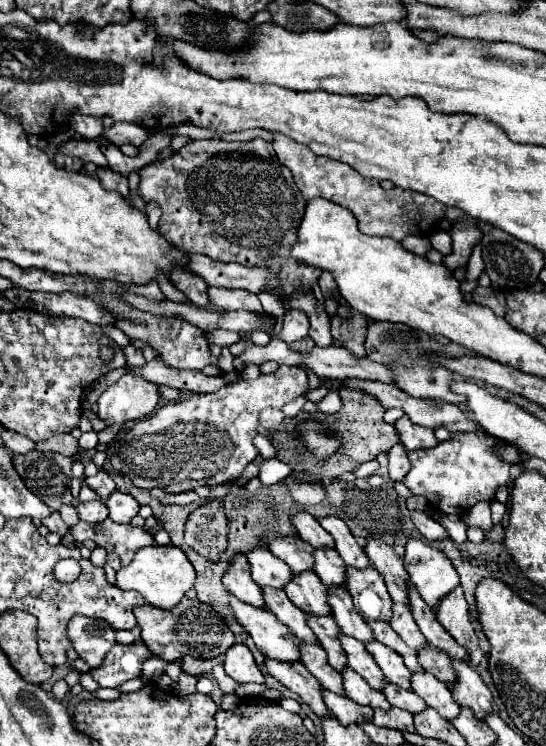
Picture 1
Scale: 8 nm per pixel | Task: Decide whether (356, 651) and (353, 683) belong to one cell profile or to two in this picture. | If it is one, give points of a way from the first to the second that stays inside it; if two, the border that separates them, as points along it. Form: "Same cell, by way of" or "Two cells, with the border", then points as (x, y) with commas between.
Two cells, with the border (347, 666), (356, 671), (358, 675), (361, 675), (372, 689), (382, 690)

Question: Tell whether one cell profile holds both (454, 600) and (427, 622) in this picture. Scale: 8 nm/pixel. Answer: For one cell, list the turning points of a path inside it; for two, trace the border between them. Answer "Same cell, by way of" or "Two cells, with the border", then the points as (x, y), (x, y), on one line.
Two cells, with the border (434, 609), (436, 619), (440, 622), (440, 625), (454, 637), (458, 645), (464, 647), (468, 652), (467, 662)

